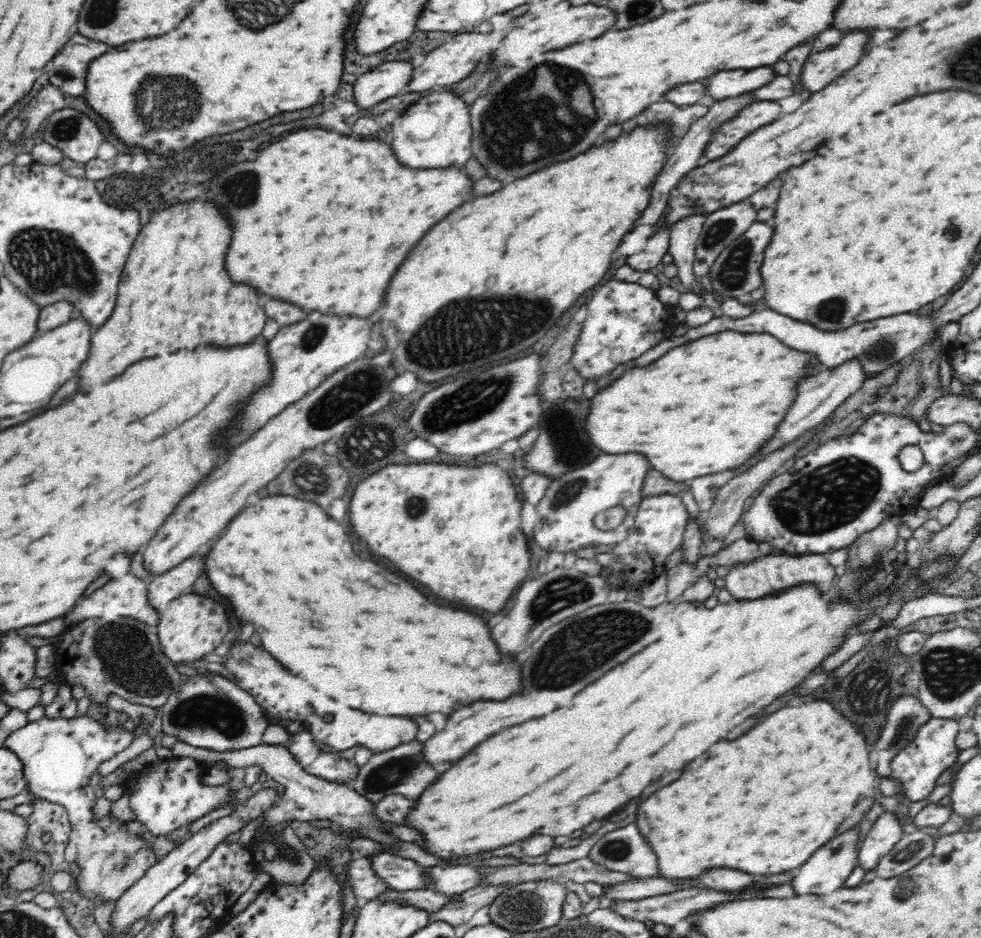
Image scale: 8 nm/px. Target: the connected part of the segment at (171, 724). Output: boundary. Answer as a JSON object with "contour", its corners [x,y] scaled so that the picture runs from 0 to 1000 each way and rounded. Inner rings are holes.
{"contour":[[[229,717],[222,720],[188,721],[190,727],[177,738],[165,757],[165,780],[167,785],[177,785],[200,797],[219,801],[257,797],[268,792],[267,783],[273,776],[270,758],[261,745],[245,732]]]}

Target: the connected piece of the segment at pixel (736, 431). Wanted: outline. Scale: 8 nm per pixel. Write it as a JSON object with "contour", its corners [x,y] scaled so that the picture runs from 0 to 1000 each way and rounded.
{"contour":[[[740,352],[730,356],[723,356],[685,371],[677,380],[667,384],[667,386],[663,386],[663,388],[659,388],[659,390],[644,390],[644,392],[636,394],[628,405],[620,407],[618,414],[608,416],[608,420],[601,426],[601,433],[599,433],[599,439],[597,439],[593,456],[595,456],[595,463],[599,465],[599,469],[610,480],[614,480],[616,484],[642,484],[642,482],[652,484],[652,486],[656,486],[661,490],[663,499],[671,501],[673,505],[676,505],[685,514],[700,515],[713,507],[733,504],[740,500],[748,500],[749,497],[757,496],[760,493],[760,488],[767,482],[771,482],[779,473],[779,469],[783,465],[787,465],[791,452],[797,448],[801,435],[807,431],[807,426],[811,422],[811,416],[809,416],[811,405],[822,401],[818,399],[818,392],[822,386],[825,386],[826,380],[824,377],[815,377],[811,373],[805,373],[801,369],[795,369],[795,365],[789,358],[781,355],[755,355],[748,352]]]}

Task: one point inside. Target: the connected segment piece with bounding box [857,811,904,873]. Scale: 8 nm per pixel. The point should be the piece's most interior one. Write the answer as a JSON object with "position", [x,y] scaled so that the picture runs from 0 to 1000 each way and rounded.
{"position":[903,887]}

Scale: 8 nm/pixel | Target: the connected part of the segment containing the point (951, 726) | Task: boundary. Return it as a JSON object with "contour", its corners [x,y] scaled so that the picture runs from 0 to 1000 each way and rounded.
{"contour":[[[950,764],[938,774],[934,779],[934,785],[909,807],[907,811],[909,826],[918,835],[923,849],[928,854],[934,855],[944,851],[954,839],[954,834],[962,821],[970,817],[979,802],[972,794],[977,780],[975,768]]]}

